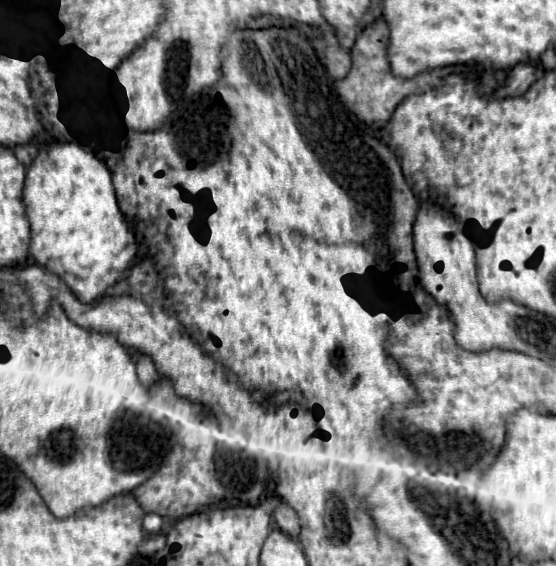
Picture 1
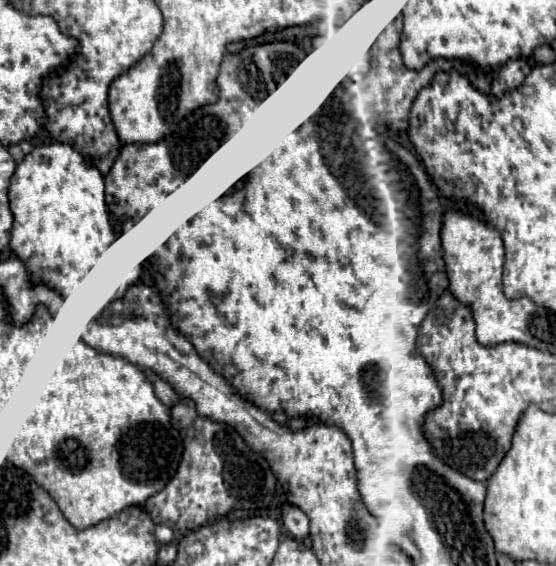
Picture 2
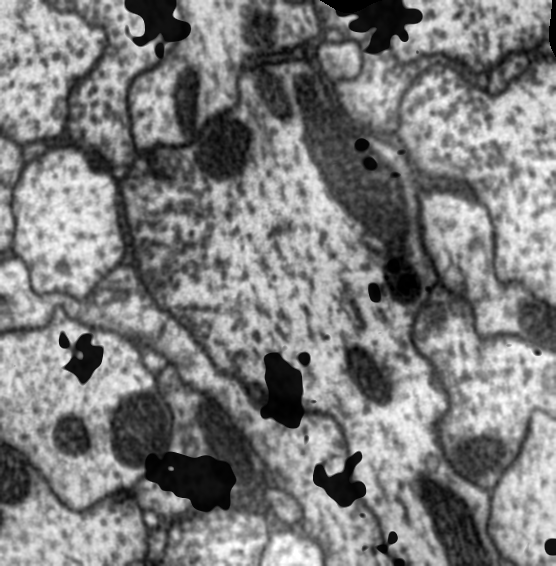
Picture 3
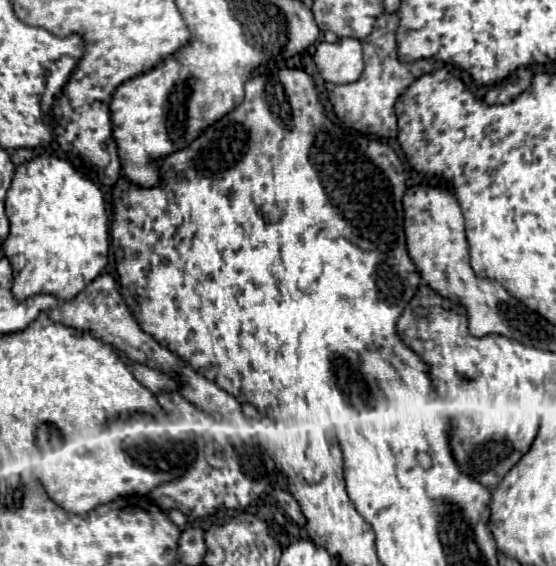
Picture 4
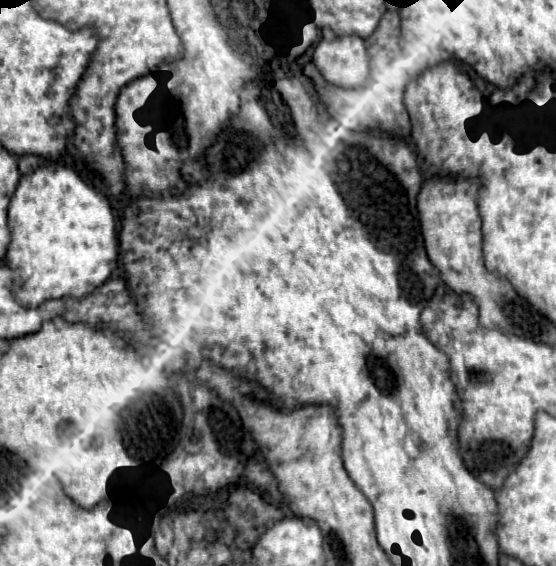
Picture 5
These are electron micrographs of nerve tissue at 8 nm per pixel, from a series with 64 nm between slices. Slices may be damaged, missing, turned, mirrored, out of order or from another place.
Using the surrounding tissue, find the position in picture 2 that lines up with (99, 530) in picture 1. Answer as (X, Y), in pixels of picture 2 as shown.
(113, 539)

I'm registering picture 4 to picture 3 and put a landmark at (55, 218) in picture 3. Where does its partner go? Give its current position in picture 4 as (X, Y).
(51, 218)

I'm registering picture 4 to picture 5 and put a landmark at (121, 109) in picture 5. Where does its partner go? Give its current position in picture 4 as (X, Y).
(117, 107)

